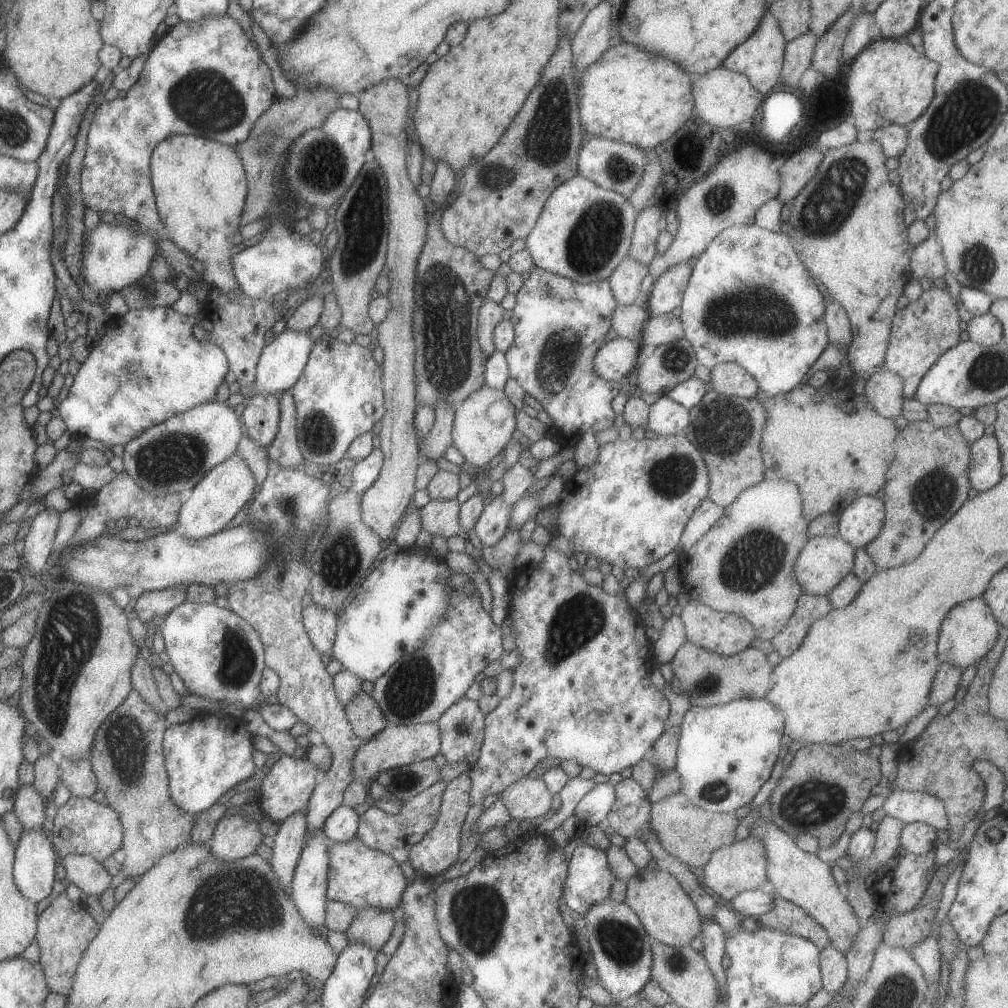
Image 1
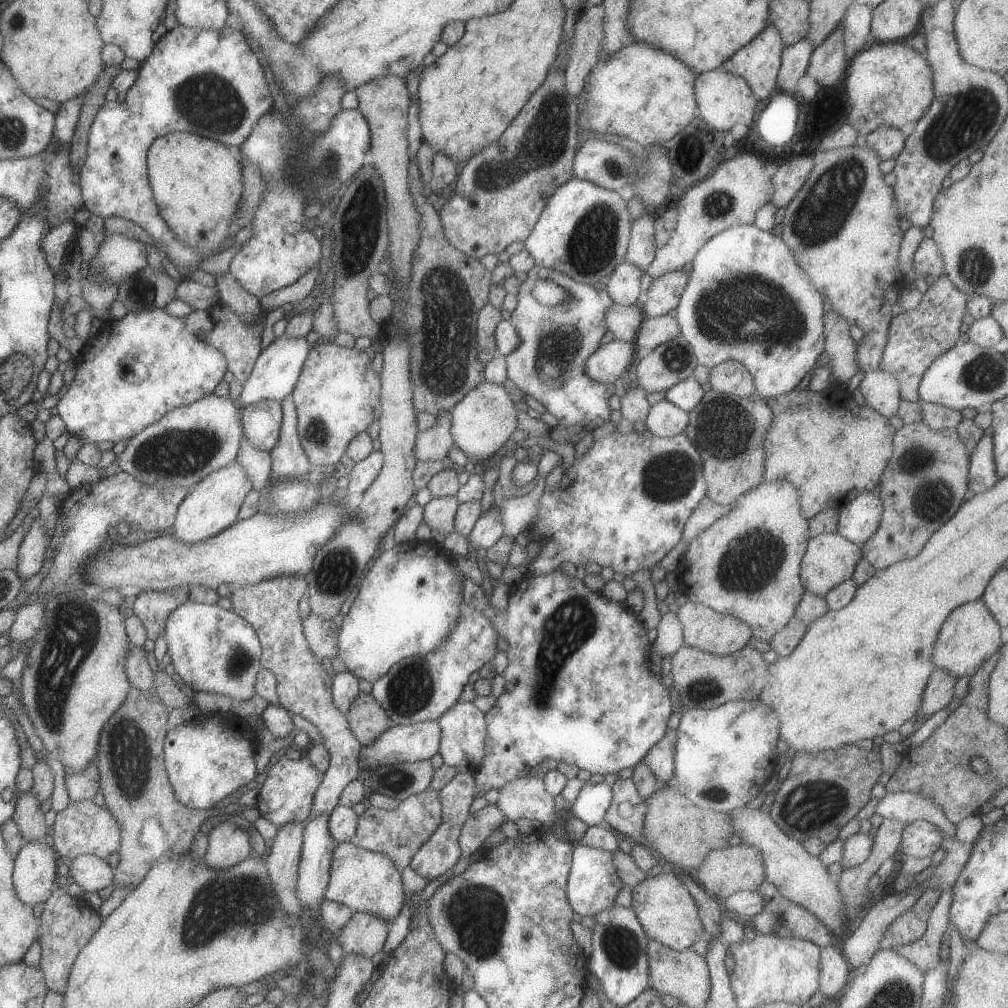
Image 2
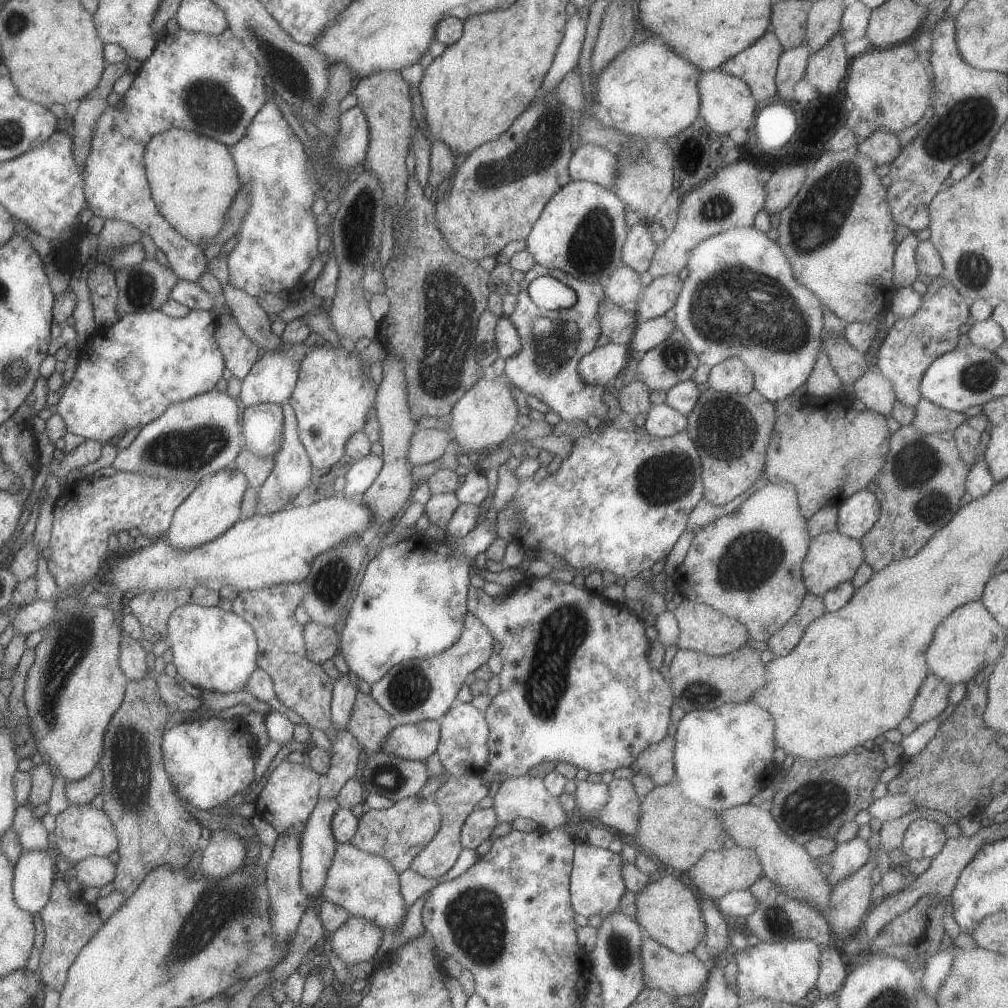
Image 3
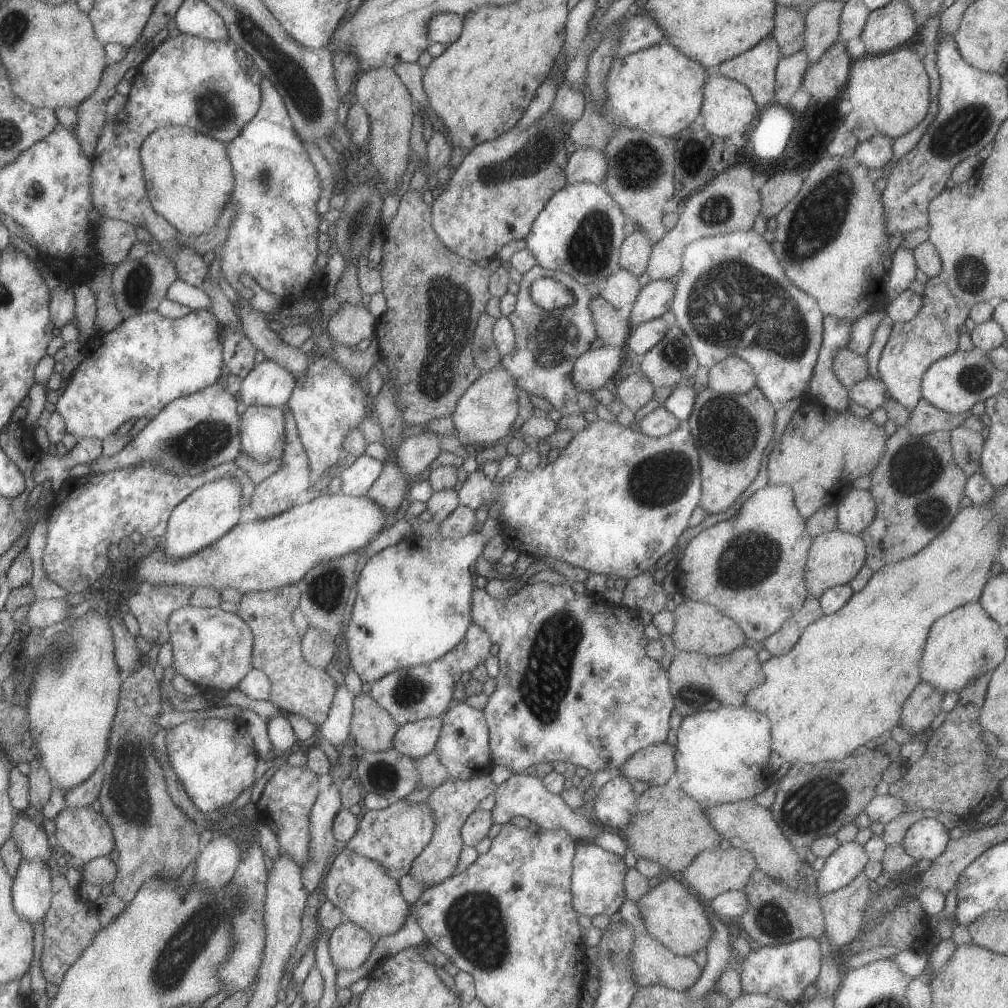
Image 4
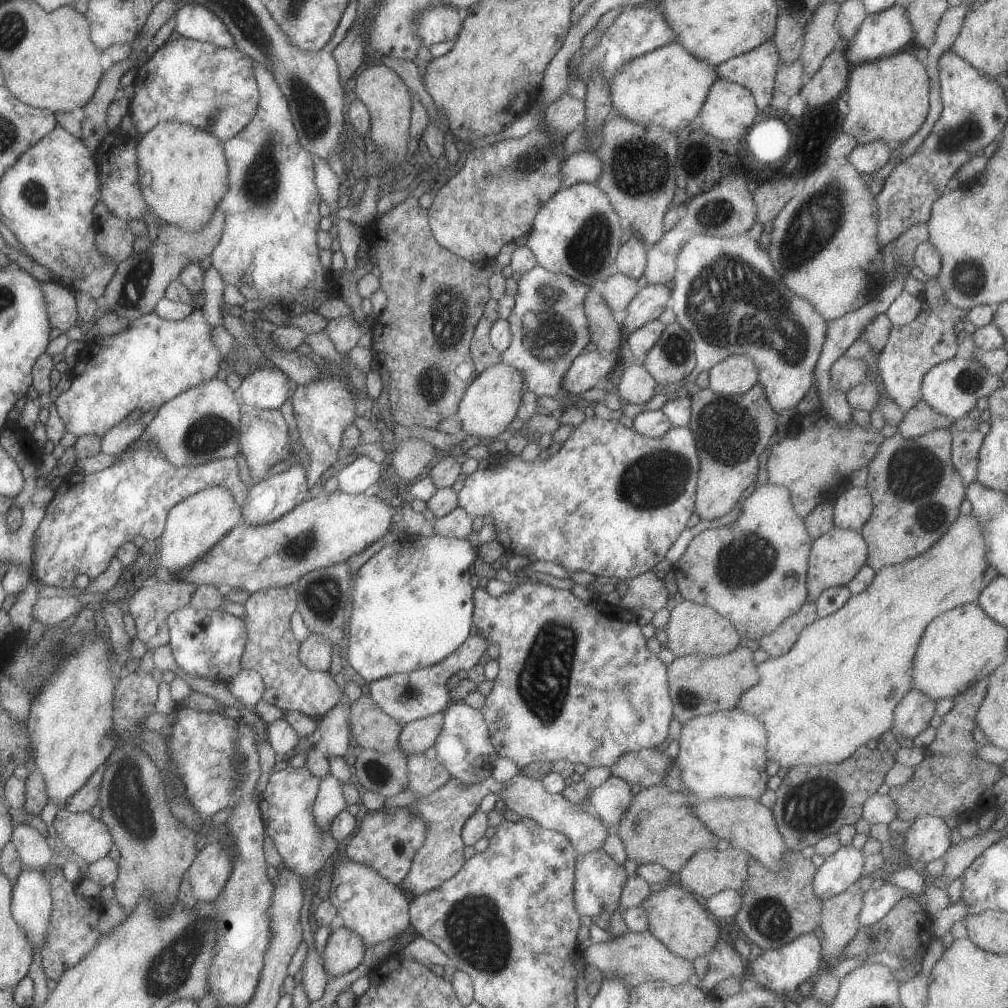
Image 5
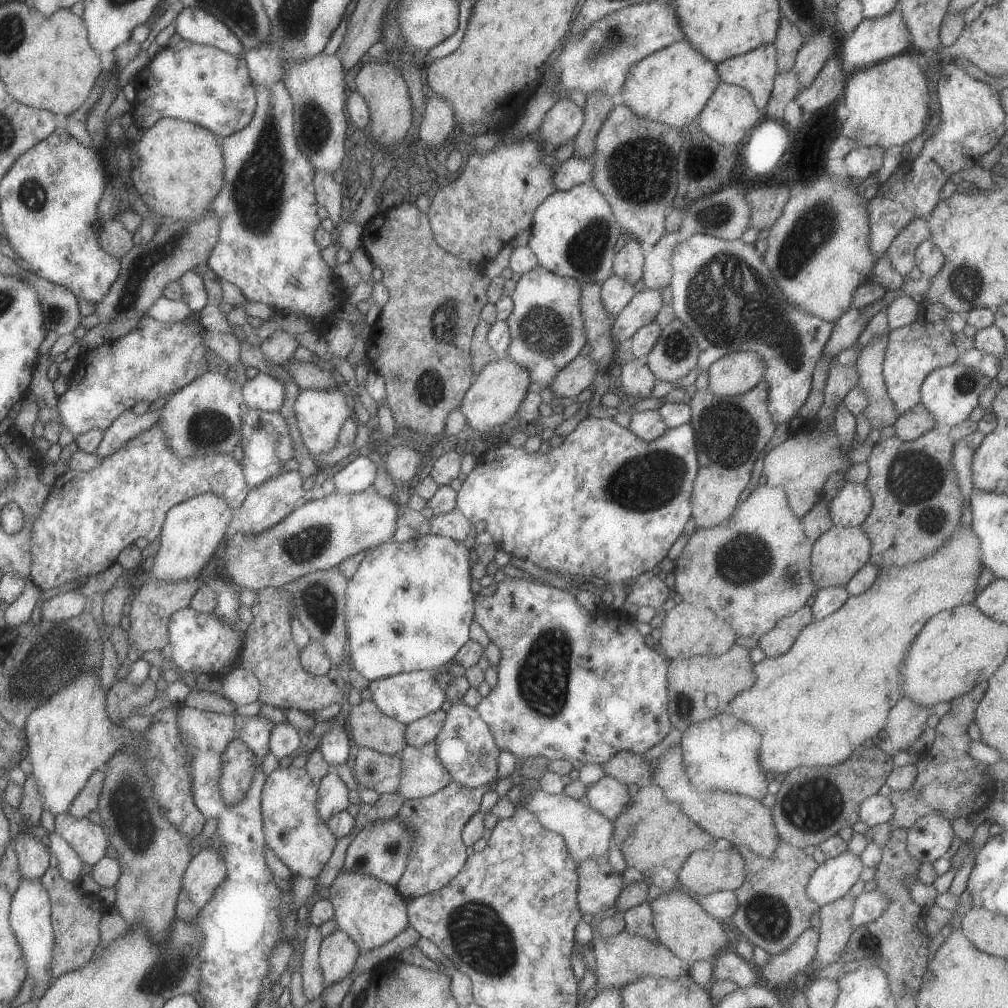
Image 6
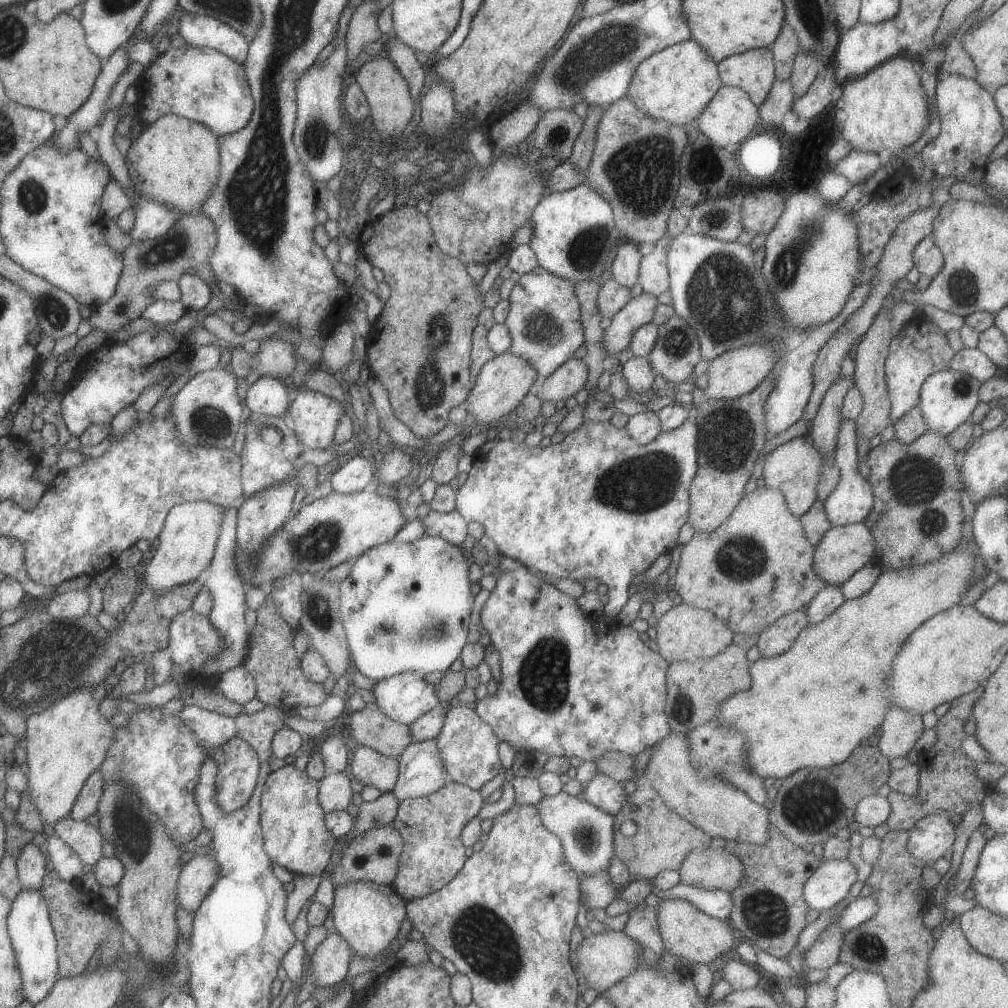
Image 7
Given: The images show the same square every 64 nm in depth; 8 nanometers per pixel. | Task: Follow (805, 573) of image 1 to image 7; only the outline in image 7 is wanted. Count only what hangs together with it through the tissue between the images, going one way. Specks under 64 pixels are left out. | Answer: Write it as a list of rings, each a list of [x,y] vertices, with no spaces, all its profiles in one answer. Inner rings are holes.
[[[863,522],[836,526],[824,534],[820,544],[815,548],[814,571],[824,582],[831,586],[840,587],[866,564],[872,564],[872,556],[876,552],[876,540],[868,526]]]

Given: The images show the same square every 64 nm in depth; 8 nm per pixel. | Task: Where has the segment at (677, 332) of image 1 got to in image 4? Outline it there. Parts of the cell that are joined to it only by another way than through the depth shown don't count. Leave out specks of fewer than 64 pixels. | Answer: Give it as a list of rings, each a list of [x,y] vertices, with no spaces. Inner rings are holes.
[[[661,317],[640,324],[631,330],[625,351],[631,358],[641,359],[666,336],[669,328],[670,325]]]

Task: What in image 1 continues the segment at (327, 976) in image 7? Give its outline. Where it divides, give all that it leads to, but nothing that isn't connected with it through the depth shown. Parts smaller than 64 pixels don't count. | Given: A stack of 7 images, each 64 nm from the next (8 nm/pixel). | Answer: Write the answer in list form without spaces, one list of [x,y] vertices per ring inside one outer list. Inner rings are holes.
[[[375,908],[360,909],[346,930],[348,944],[364,942],[364,946],[380,951],[390,940],[394,924],[396,918],[393,912]]]

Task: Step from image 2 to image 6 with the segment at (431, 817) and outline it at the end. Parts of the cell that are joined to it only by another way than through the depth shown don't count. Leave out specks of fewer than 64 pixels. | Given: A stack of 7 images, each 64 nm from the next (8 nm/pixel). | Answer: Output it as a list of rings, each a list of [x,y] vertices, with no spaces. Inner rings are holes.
[[[398,815],[390,820],[370,822],[356,834],[352,844],[348,846],[343,869],[374,876],[376,880],[382,880],[382,882],[396,887],[398,880],[402,878],[402,874],[406,870],[408,854],[410,854],[410,848],[414,846],[414,842],[416,842],[416,834],[412,830],[408,830],[404,824],[400,824]]]

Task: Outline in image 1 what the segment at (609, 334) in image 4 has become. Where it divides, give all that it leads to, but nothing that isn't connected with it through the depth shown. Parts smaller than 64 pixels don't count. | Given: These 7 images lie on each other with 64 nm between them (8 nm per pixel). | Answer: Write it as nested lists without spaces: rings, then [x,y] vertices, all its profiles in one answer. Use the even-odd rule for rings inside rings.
[[[642,302],[634,305],[619,305],[612,314],[611,327],[620,338],[640,341],[646,322],[651,318]]]

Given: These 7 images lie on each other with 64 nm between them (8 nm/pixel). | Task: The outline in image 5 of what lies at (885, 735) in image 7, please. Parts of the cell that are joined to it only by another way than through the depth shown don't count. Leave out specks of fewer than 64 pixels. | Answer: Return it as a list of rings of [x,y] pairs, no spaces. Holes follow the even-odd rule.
[[[918,690],[908,692],[894,710],[892,731],[897,736],[914,739],[930,726],[930,720],[937,714],[936,700],[920,694]]]

